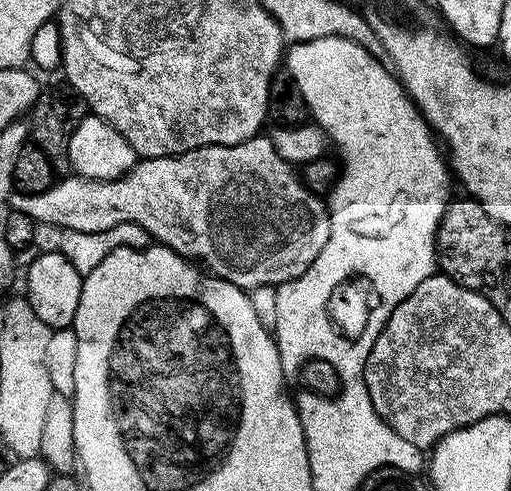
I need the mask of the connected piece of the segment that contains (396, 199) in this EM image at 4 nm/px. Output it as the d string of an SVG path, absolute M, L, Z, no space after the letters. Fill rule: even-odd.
M320 37L307 43L295 43L285 52L284 67L296 81L296 85L306 102L307 112L312 116L313 122L319 123L326 130L326 135L330 139L333 150L335 152L338 150L339 156L337 155L337 158L340 160L339 177L334 183L334 187L328 192L328 210L330 213L328 245L324 245L324 249L320 249L320 257L316 257L316 261L312 261L312 265L308 265L308 269L304 269L304 273L300 273L300 277L296 277L287 283L280 283L274 288L276 293L276 325L272 328L274 342L278 345L278 352L283 361L290 362L291 359L295 365L298 365L306 360L306 333L312 333L312 331L316 331L318 335L322 333L322 323L326 321L326 309L324 309L326 299L334 297L334 293L338 289L338 281L344 275L348 275L352 271L354 273L368 273L376 281L378 289L388 297L388 301L378 299L372 307L391 314L392 309L396 309L396 305L400 305L400 301L404 301L404 297L408 297L408 293L412 293L412 289L416 289L416 285L420 285L420 281L424 281L428 276L435 274L440 263L440 256L436 250L438 226L452 199L452 194L450 195L452 175L444 162L443 154L441 157L434 145L434 143L436 144L435 138L432 136L426 121L422 118L422 112L414 106L410 96L406 94L402 84L398 82L395 72L384 69L384 65L380 65L380 61L368 57L368 53L364 53L364 49L360 49L360 45L356 45L344 37ZM370 199L378 199L380 203L372 205Z

